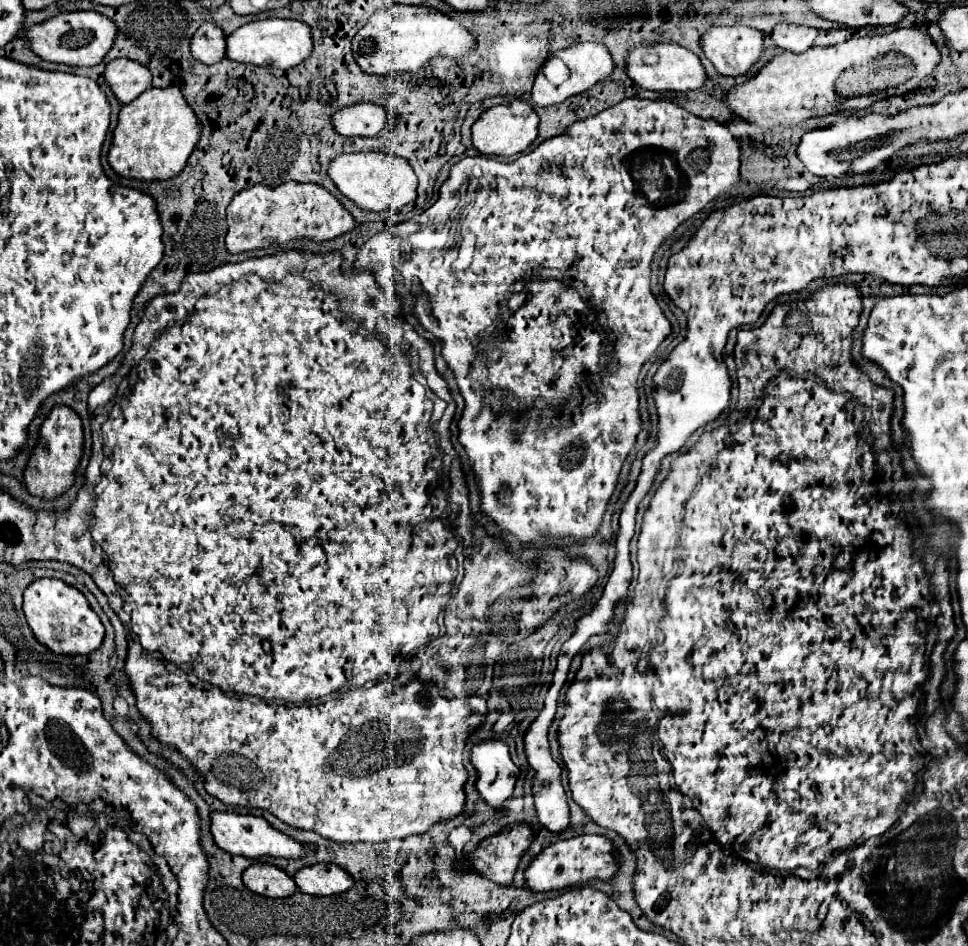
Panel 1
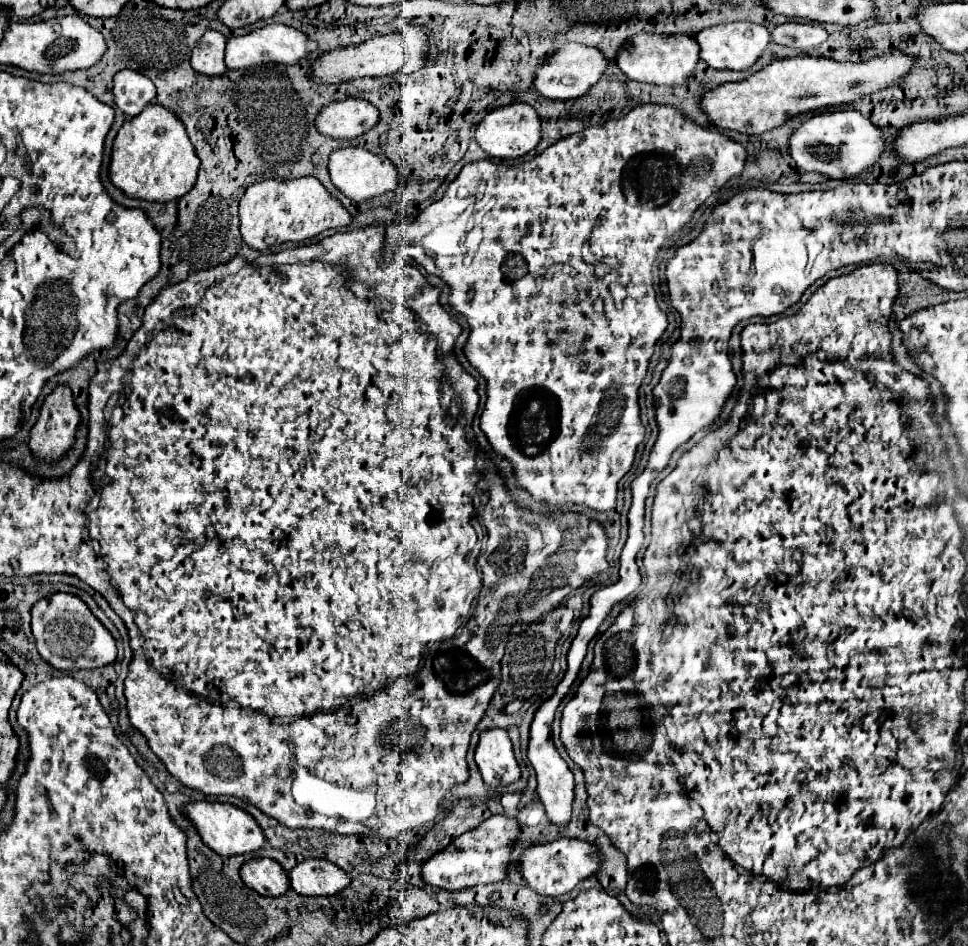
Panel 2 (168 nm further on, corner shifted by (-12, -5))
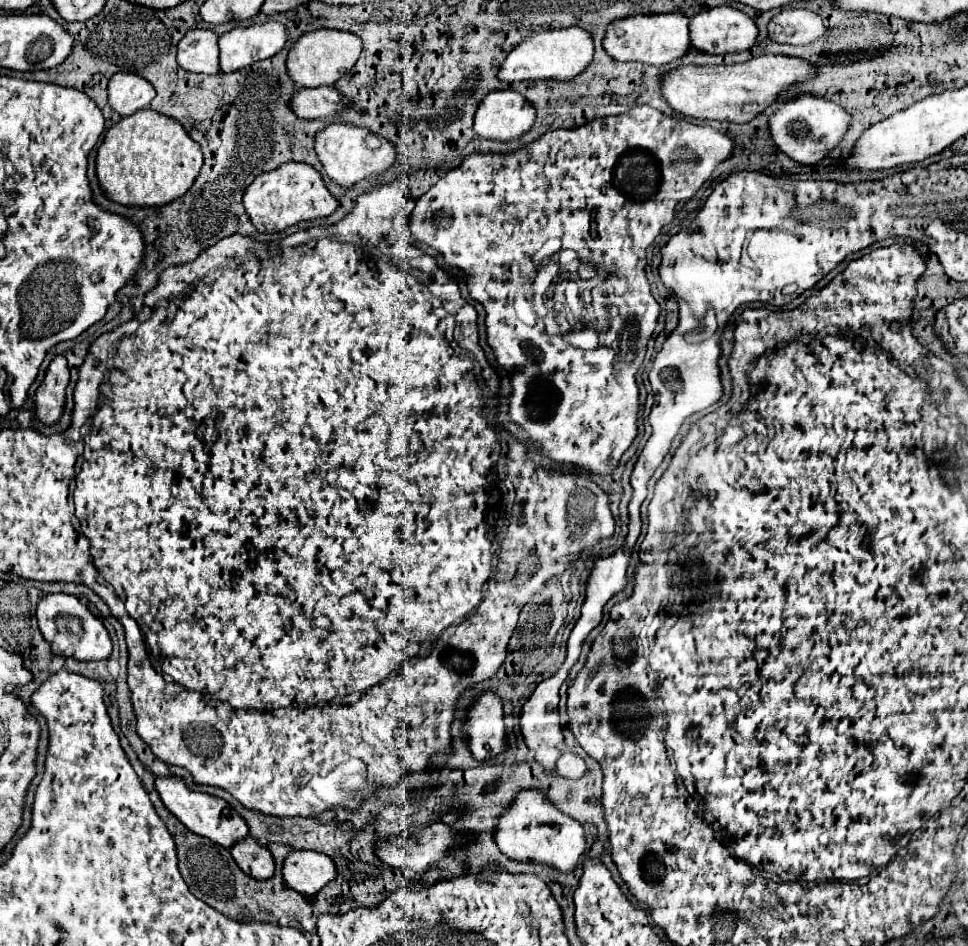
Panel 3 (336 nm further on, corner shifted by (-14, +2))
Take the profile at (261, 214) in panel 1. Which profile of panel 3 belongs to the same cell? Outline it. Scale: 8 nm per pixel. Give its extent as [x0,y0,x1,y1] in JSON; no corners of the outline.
[244,163,338,233]

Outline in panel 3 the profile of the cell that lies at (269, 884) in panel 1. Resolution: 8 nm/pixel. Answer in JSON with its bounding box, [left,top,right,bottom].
[232,837,274,879]

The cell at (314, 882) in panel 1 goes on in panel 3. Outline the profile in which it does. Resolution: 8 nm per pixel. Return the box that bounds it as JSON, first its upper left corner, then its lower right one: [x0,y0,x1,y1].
[282,851,336,895]

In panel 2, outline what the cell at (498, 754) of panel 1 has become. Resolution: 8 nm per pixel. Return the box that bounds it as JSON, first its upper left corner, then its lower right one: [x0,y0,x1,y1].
[476,728,520,786]

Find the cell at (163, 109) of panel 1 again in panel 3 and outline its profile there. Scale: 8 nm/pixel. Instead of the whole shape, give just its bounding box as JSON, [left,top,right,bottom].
[96,109,202,207]

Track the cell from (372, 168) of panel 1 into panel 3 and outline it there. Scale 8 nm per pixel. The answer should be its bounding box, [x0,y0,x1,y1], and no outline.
[316,123,394,189]

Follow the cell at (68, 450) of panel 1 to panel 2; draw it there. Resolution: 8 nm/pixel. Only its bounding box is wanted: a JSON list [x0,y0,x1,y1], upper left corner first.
[30,384,80,458]

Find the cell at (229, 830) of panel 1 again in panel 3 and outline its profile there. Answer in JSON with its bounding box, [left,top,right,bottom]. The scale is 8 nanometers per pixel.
[156,777,248,849]

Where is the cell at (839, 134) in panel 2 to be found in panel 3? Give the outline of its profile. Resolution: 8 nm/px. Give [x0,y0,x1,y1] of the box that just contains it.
[770,93,852,165]

